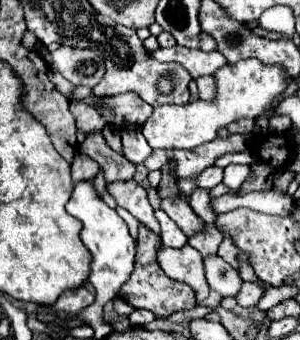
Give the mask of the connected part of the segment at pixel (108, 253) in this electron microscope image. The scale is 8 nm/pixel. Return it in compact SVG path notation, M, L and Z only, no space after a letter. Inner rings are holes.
M79 181L73 189L73 195L69 203L65 205L67 213L73 215L83 227L81 227L81 241L91 253L91 271L89 271L89 283L95 289L95 303L101 307L117 295L121 285L131 277L133 273L133 259L135 259L135 239L131 237L125 221L103 203L103 199L97 195L91 181Z

